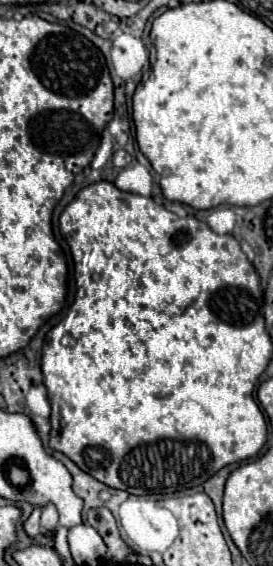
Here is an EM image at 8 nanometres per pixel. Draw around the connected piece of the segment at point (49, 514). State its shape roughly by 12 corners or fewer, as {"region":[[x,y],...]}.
{"region":[[54,504],[42,508],[42,530],[58,526],[58,512]]}

